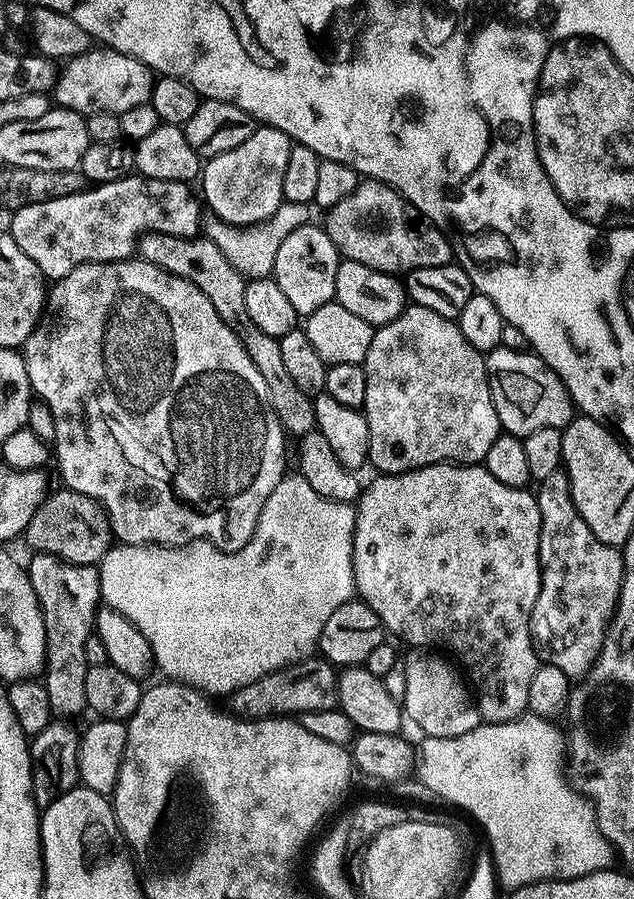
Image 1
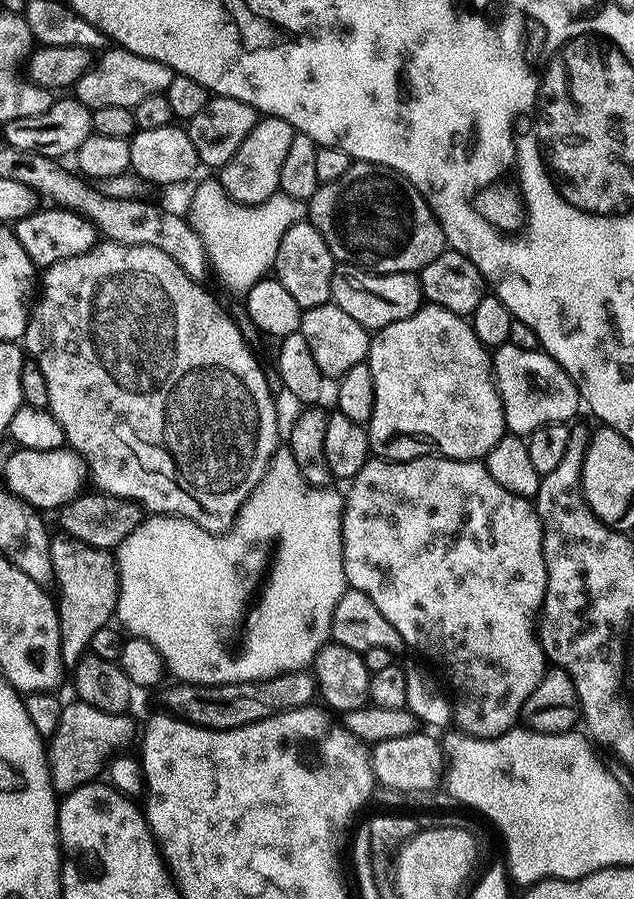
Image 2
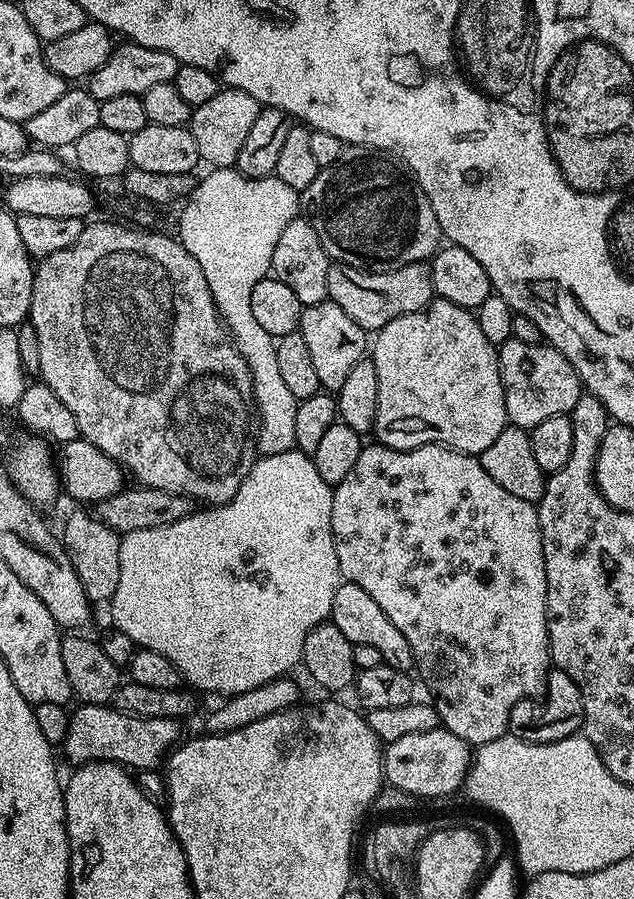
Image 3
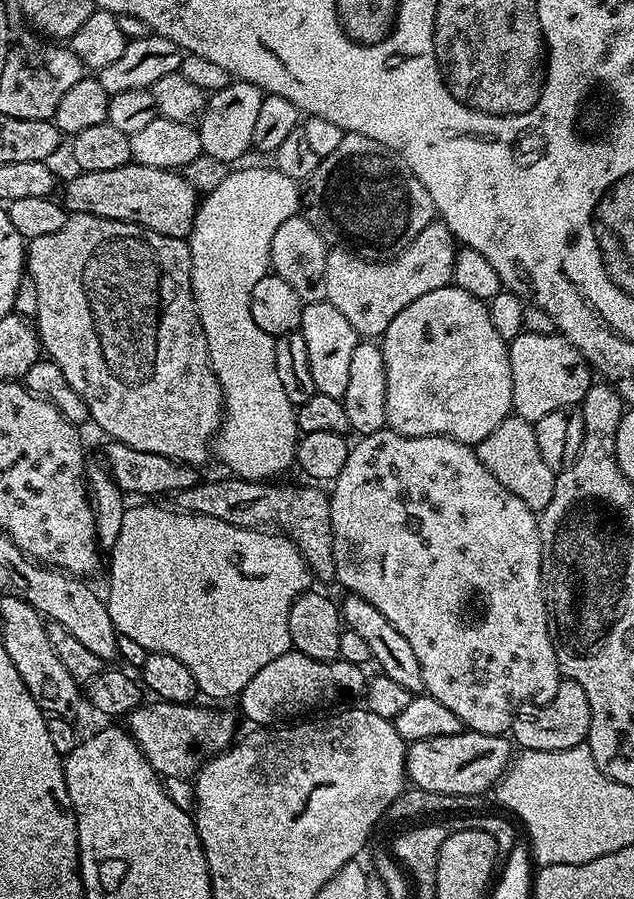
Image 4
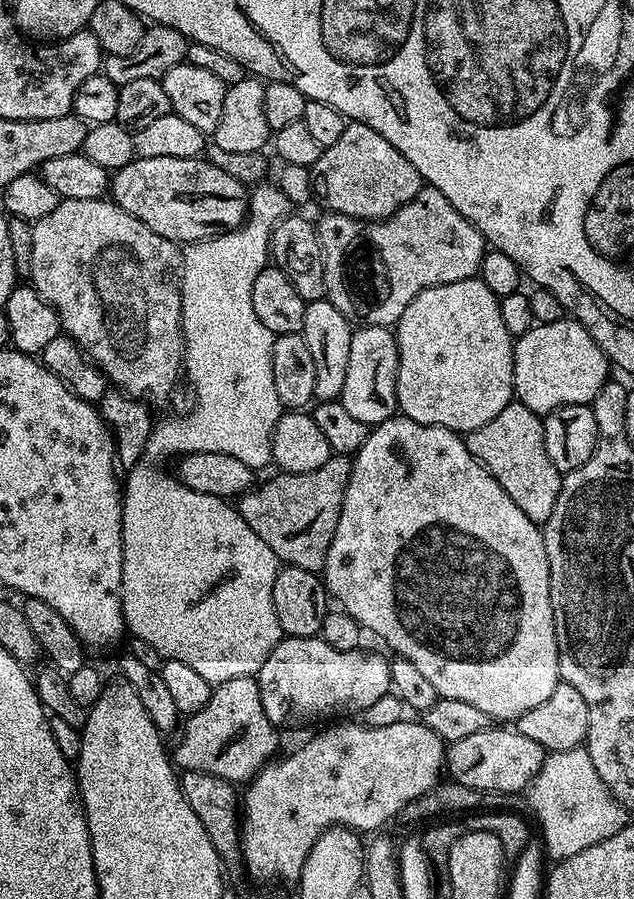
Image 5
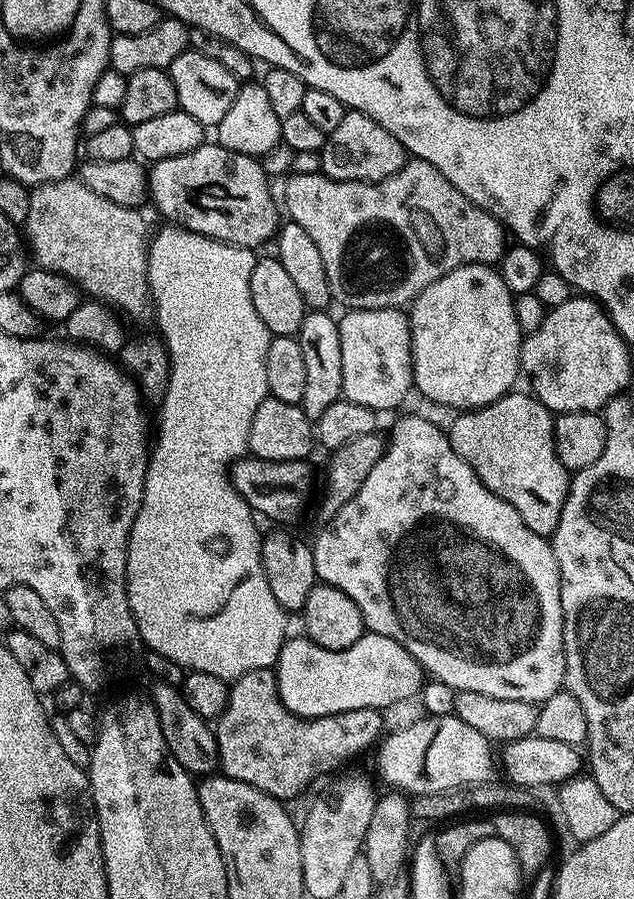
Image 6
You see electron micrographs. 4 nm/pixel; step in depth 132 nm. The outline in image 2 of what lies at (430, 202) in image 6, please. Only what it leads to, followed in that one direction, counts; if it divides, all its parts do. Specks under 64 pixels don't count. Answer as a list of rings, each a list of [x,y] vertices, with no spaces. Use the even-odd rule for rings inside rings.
[[[337,263],[332,271],[332,299],[354,322],[363,328],[379,330],[390,326],[390,322],[398,322],[402,318],[410,318],[422,306],[420,278],[414,272],[367,272],[356,264]]]

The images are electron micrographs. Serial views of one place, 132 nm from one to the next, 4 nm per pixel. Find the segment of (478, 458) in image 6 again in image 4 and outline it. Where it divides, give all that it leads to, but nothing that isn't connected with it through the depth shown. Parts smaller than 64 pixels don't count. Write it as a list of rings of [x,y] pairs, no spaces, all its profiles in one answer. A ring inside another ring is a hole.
[[[510,414],[481,444],[475,445],[474,451],[482,466],[486,466],[486,470],[490,470],[490,474],[494,474],[494,478],[498,478],[498,482],[502,482],[502,486],[514,494],[514,498],[522,498],[531,512],[539,514],[546,506],[550,506],[557,473],[546,466],[542,453],[538,451],[533,421]]]

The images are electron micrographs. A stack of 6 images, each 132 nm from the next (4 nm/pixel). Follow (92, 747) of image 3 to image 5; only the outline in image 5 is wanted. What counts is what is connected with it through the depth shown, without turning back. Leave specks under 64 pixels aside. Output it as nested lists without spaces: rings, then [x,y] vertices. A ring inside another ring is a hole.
[[[256,676],[230,678],[230,682],[215,685],[210,702],[206,702],[202,710],[198,710],[183,721],[176,752],[174,748],[174,760],[184,772],[205,772],[223,780],[247,782],[253,780],[263,770],[265,764],[277,755],[276,747],[279,746],[280,740],[276,737],[276,732],[278,732],[277,725],[272,724],[270,718],[266,718],[266,710],[262,710],[259,679]]]

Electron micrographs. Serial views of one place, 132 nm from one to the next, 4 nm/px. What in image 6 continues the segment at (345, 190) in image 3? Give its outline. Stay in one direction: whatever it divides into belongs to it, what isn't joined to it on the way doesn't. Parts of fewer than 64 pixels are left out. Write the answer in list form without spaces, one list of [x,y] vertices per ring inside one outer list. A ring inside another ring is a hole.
[[[345,111],[342,122],[332,132],[327,133],[324,147],[318,153],[319,171],[331,180],[359,180],[363,184],[377,184],[402,170],[406,163],[406,153],[402,142],[382,130],[374,118],[361,112]]]

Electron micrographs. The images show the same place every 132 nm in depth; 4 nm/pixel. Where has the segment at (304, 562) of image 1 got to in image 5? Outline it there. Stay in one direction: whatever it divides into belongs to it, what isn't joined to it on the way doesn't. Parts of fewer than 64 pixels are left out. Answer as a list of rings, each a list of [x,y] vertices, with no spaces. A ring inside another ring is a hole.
[[[141,462],[127,469],[126,479],[122,484],[124,493],[124,509],[122,510],[122,610],[124,611],[124,622],[127,631],[132,636],[142,638],[142,642],[150,642],[154,650],[165,660],[177,660],[185,666],[190,666],[206,682],[218,685],[222,682],[230,682],[230,678],[246,678],[256,676],[259,673],[262,662],[270,658],[274,646],[282,639],[278,614],[274,610],[274,578],[280,571],[282,562],[274,554],[254,530],[240,517],[239,507],[232,508],[227,499],[214,494],[202,494],[198,490],[190,490],[175,475],[167,476],[160,468],[155,468],[152,464]]]

